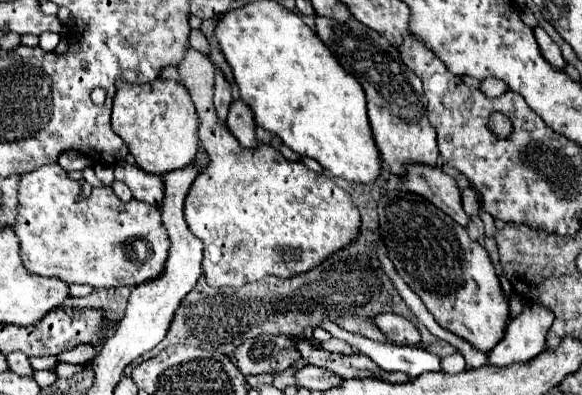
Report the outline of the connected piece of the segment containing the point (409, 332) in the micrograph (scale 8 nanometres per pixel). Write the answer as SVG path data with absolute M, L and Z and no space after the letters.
M394 313L376 315L374 325L378 325L378 329L388 337L390 343L416 345L420 341L420 333L416 331L416 327L400 315L394 315Z

